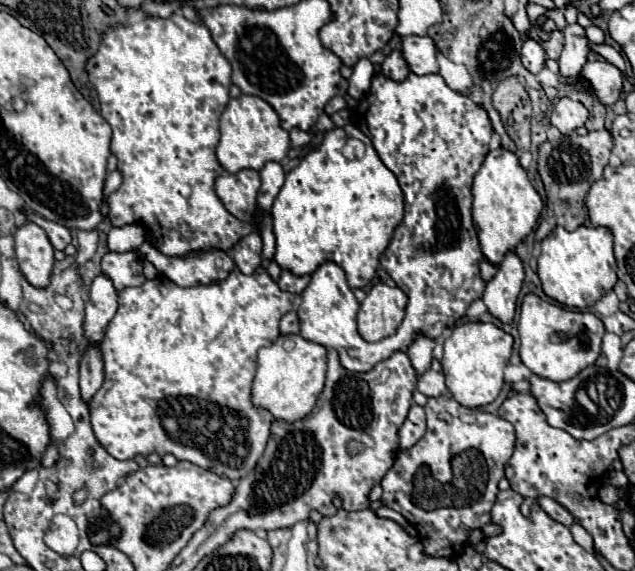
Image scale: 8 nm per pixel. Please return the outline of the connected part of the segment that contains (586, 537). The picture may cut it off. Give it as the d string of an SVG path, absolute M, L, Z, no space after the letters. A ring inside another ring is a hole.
M575 522L571 527L570 531L572 533L573 539L578 543L583 549L587 552L594 554L594 543L591 535L579 525L578 522Z

